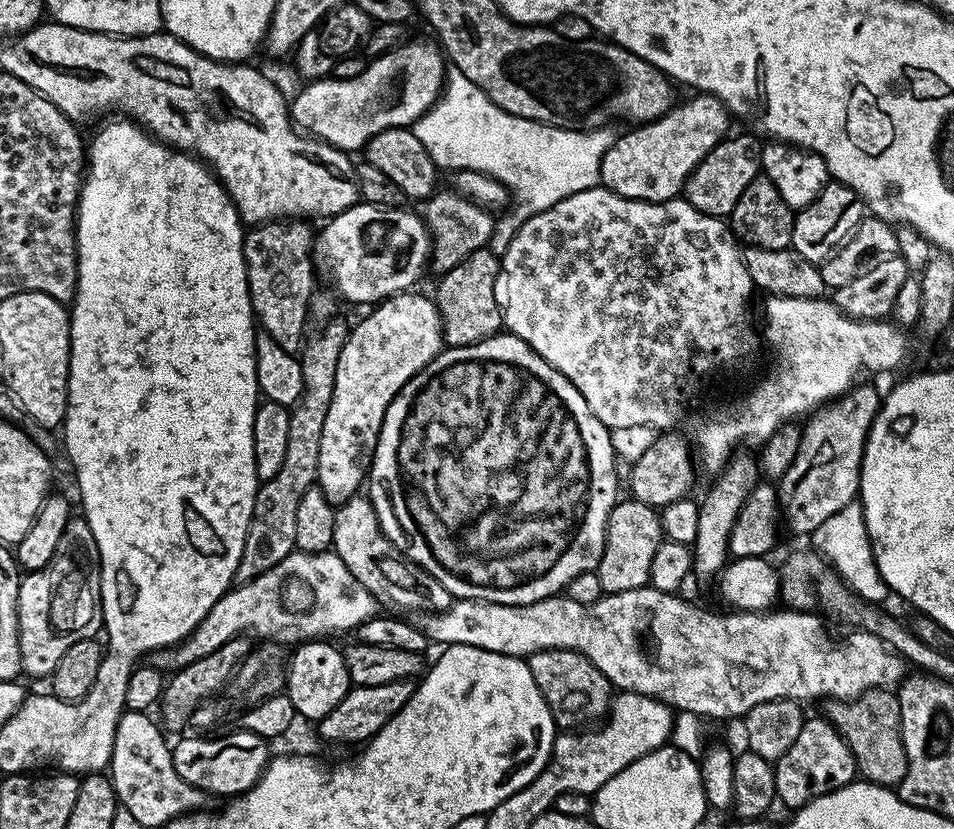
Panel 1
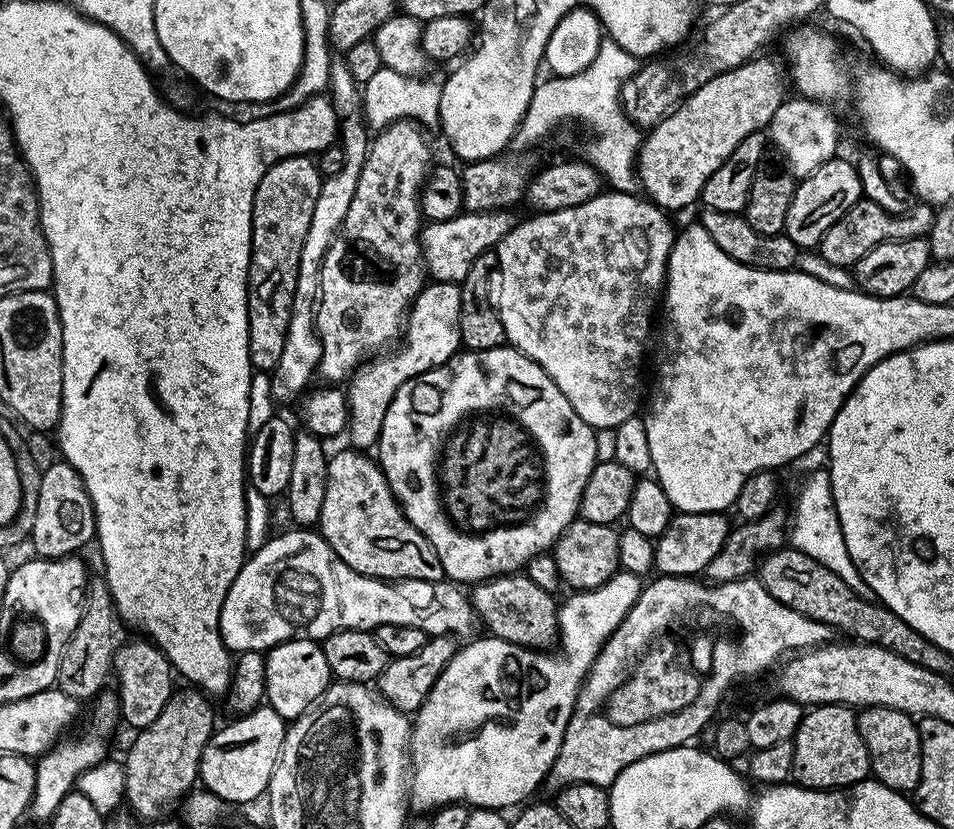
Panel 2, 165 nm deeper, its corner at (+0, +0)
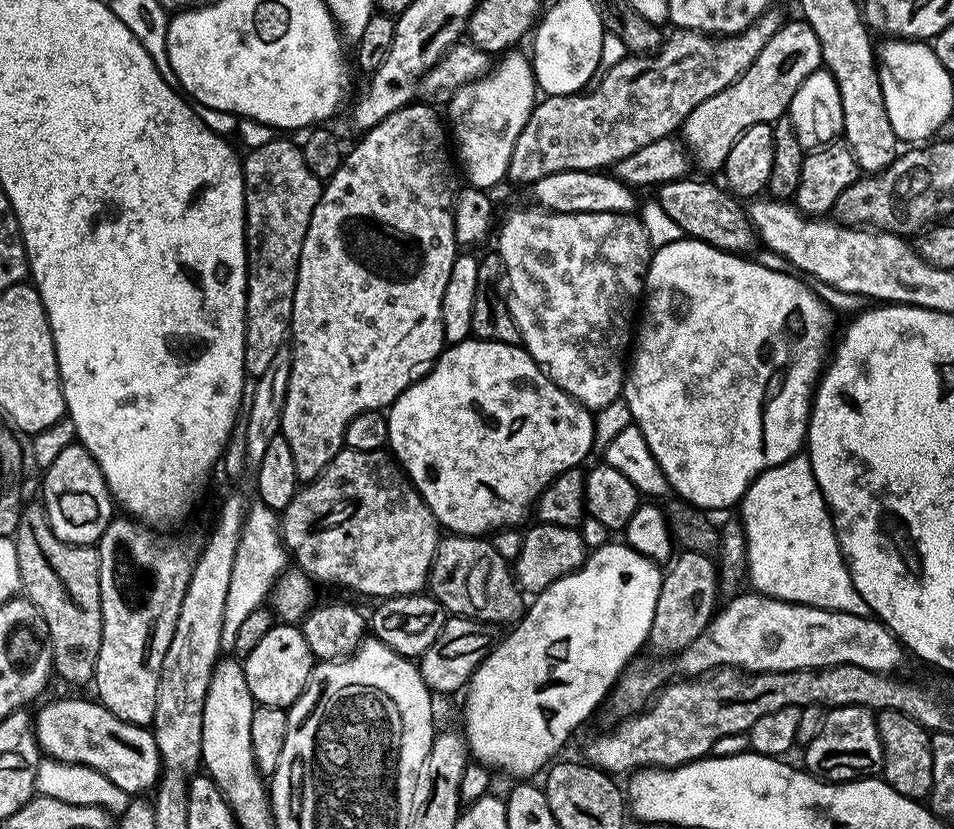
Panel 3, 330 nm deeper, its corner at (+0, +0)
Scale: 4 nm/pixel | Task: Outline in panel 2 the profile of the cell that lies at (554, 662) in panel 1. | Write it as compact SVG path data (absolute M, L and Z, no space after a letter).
M509 574L482 580L470 592L472 608L491 635L533 650L548 650L557 643L560 617L556 598L553 593L542 590L542 586L530 582L527 574Z

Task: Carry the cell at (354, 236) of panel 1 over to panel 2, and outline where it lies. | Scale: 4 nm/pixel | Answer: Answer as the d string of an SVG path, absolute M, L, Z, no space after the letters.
M508 210L495 212L461 211L459 216L449 220L434 220L420 229L420 251L424 253L426 272L433 281L441 284L460 284L470 274L470 266L483 252L495 249L497 244L510 234L518 220Z

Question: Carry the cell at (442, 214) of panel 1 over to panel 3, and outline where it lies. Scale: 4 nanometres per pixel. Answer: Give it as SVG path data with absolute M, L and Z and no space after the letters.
M769 8L754 24L733 36L717 38L707 32L685 28L673 31L673 36L669 35L665 39L659 52L650 56L625 56L622 62L607 69L599 77L600 85L598 80L591 90L576 92L573 96L544 96L532 109L522 134L518 134L514 142L507 179L516 184L531 186L538 178L546 178L546 174L558 174L566 170L608 170L622 158L634 154L634 150L642 150L642 146L650 146L650 142L658 142L679 133L690 110L694 110L694 106L702 106L706 98L714 98L714 94L733 84L753 64L758 54L762 54L762 46L766 46L766 42L778 34L786 22L786 16L778 8Z

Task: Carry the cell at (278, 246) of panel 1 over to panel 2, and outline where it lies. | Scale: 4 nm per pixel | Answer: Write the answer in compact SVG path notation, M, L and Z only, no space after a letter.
M291 156L274 162L262 174L262 182L258 182L252 203L252 253L248 267L248 349L257 372L275 372L282 350L286 350L286 330L290 330L290 310L298 286L298 258L302 258L302 242L306 242L306 230L310 230L310 217L314 215L321 183L320 170L312 156Z

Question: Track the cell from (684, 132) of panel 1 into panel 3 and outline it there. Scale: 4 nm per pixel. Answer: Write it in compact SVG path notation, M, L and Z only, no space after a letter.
M789 19L780 27L778 34L774 34L774 38L770 38L770 42L762 46L762 54L758 54L758 58L733 84L726 86L726 90L714 94L714 98L706 98L702 106L694 106L694 110L690 110L690 114L684 120L682 140L691 159L695 163L697 160L706 171L719 173L726 162L726 154L730 154L730 146L734 146L734 142L738 142L738 138L742 138L742 134L750 130L750 126L772 124L785 115L794 94L798 94L798 86L802 86L802 82L806 82L806 78L810 78L810 74L817 71L821 64L822 50L818 34L814 34L812 27L805 24L803 19Z

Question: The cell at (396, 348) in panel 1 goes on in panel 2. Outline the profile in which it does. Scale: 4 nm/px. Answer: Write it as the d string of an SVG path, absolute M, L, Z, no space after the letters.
M428 282L425 283L424 287L421 288L418 295L416 295L416 299L412 301L412 307L406 317L406 323L402 329L402 341L404 340L404 345L401 346L397 352L389 351L387 354L377 355L375 358L369 359L367 362L360 365L359 368L356 369L355 372L352 373L350 379L346 384L346 395L348 397L348 427L346 429L346 437L348 436L348 440L353 449L356 450L372 450L377 447L380 431L382 430L382 422L386 418L386 410L390 406L390 402L394 398L394 394L399 388L403 386L408 380L413 380L415 376L421 376L424 372L429 372L432 368L437 368L439 364L444 364L447 362L451 356L457 355L461 351L462 345L460 342L460 284L441 284L439 282Z

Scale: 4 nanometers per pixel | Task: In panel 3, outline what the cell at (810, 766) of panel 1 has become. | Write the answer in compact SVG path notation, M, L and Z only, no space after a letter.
M862 706L829 707L824 713L818 738L807 744L803 752L803 767L818 780L866 780L879 777L884 770L884 751L876 725L876 713Z

